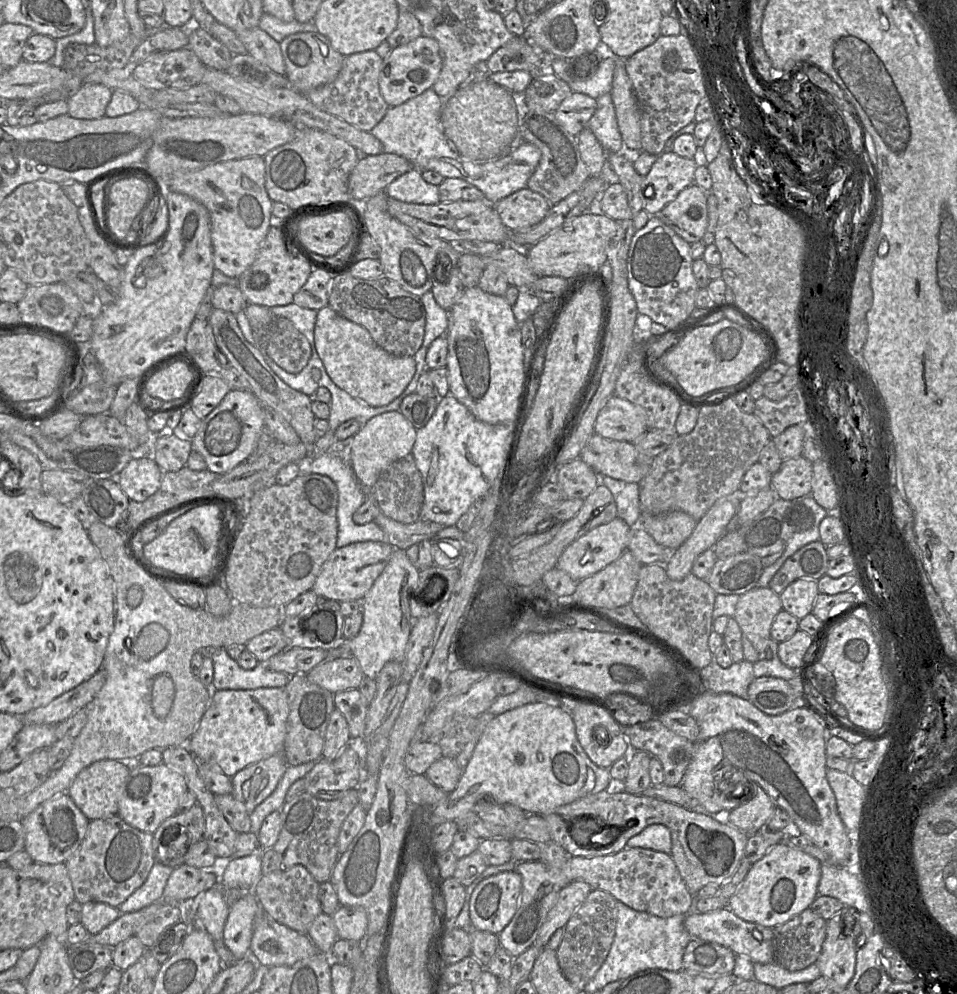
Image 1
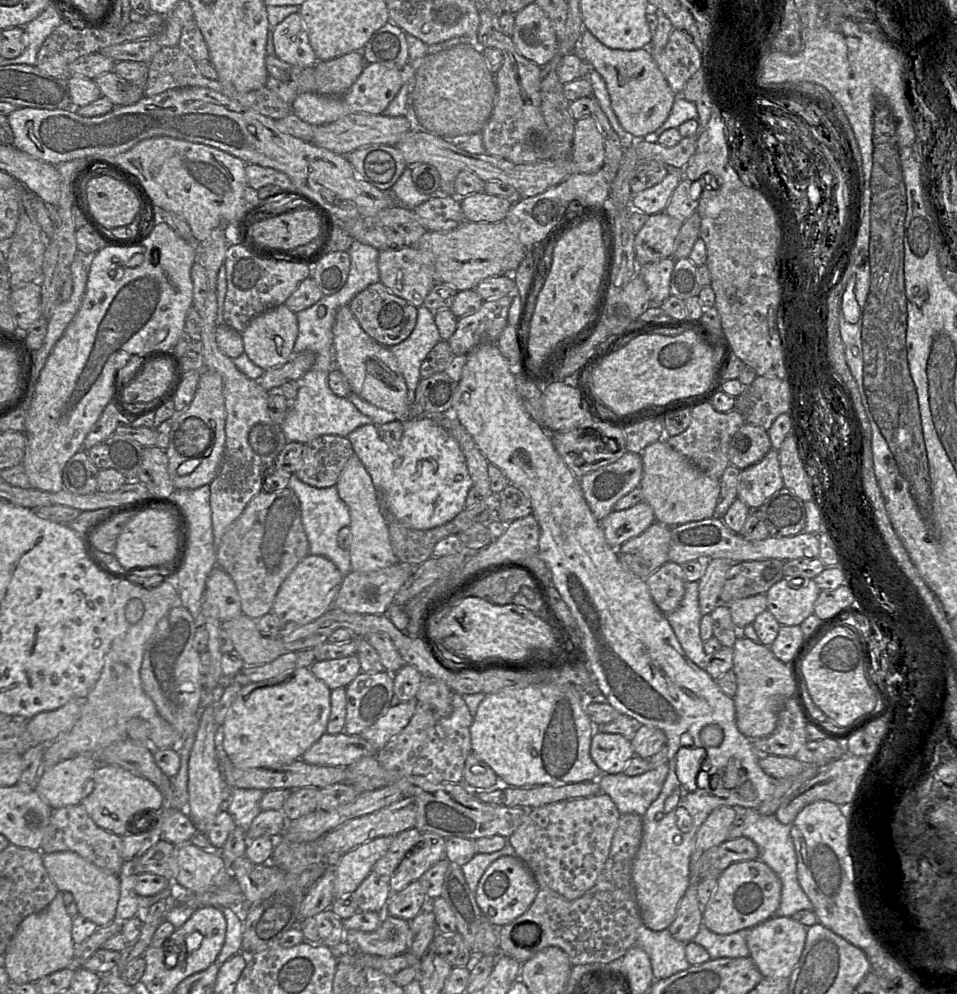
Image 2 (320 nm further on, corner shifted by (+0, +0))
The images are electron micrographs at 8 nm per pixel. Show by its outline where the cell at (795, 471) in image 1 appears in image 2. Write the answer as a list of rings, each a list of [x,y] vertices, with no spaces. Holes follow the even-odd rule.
[[[771,449],[759,462],[741,470],[737,485],[738,499],[758,509],[784,487],[778,450]]]

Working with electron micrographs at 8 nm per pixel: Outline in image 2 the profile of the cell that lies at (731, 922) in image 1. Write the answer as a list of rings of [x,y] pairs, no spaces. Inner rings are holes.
[[[773,916],[752,927],[747,936],[749,957],[766,978],[790,978],[803,952],[807,929],[792,917]]]

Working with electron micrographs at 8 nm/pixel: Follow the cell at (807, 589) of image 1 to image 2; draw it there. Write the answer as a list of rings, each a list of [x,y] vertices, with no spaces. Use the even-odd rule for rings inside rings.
[[[784,578],[765,594],[767,609],[781,625],[800,625],[814,614],[820,589],[814,579]]]

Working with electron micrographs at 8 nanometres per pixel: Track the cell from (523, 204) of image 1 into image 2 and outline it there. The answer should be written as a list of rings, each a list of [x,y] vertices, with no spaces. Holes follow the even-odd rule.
[[[476,192],[458,197],[468,222],[499,222],[504,220],[514,203],[486,192]]]

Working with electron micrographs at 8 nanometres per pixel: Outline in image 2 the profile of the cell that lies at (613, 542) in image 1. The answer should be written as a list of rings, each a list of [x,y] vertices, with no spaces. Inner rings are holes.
[[[643,500],[628,509],[611,511],[600,522],[608,544],[617,549],[639,536],[655,521],[652,507]]]

